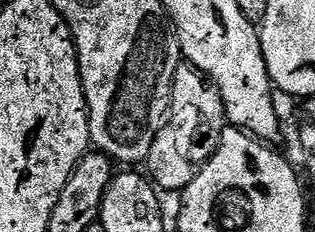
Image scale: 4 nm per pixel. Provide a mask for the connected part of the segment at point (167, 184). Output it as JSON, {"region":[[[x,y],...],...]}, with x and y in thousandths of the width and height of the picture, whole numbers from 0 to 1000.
{"region":[[[575,276],[559,297],[546,349],[546,453],[533,461],[521,543],[502,569],[502,586],[489,586],[489,621],[463,685],[467,763],[511,823],[578,828],[616,776],[629,698],[610,685],[610,642],[622,629],[622,573],[635,560],[635,453],[648,440],[648,384],[663,384],[663,371],[660,341],[613,284]]]}

